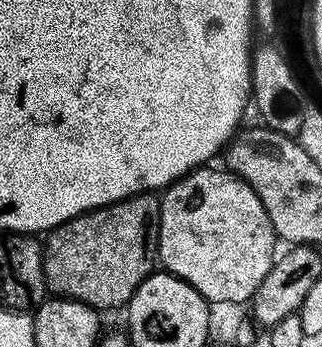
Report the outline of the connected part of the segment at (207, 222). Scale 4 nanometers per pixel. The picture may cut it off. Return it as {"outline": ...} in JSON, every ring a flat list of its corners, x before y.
{"outline":[[199,168,177,178,161,195,160,224,158,225,158,256,161,269,180,280,192,284,206,301,236,301,243,304,253,299,256,288,268,276,276,259,273,246,276,241,272,221,264,210,259,196,244,179,226,168,210,170]]}

